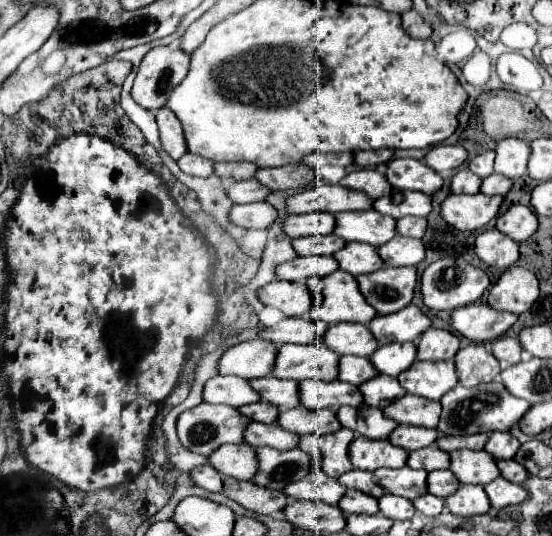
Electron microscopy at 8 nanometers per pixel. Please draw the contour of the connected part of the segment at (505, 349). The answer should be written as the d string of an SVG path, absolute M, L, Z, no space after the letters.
M501 336L497 340L491 342L491 352L497 360L505 360L509 364L517 364L521 360L521 344L517 338L511 338L511 336Z

